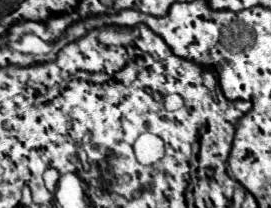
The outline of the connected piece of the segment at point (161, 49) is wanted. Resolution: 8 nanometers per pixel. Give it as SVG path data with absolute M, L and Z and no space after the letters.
M143 23L137 25L140 30L139 44L136 46L141 50L148 52L154 60L161 60L165 56L169 56L169 46L165 41L157 34L155 34L148 26Z

